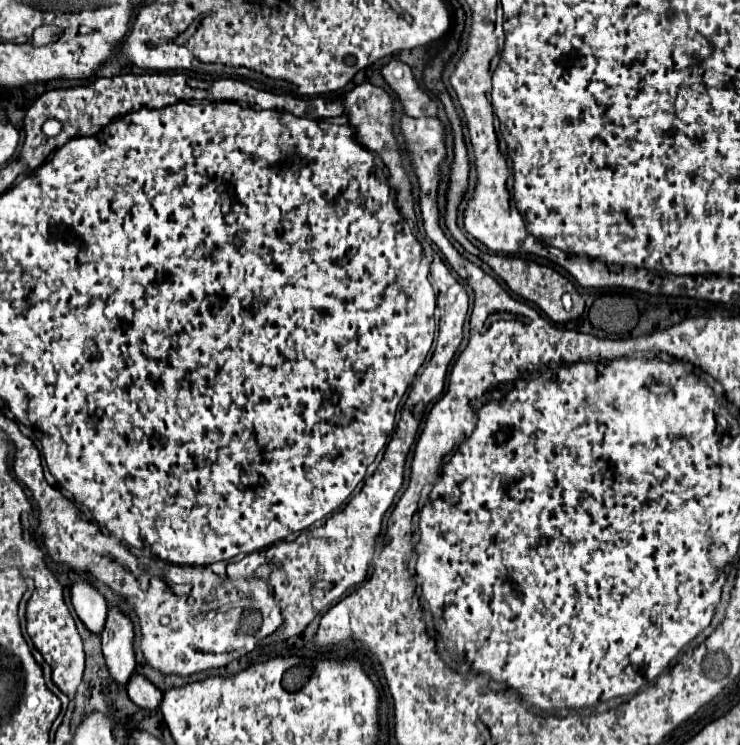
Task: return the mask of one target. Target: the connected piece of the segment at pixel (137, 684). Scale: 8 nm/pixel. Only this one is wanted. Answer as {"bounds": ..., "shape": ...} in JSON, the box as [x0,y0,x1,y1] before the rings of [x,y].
{"bounds":[126,673,162,711],"shape":[[[140,673],[132,675],[132,679],[126,685],[126,691],[138,707],[144,707],[150,711],[156,709],[160,705],[160,699],[162,699],[162,691]]]}

